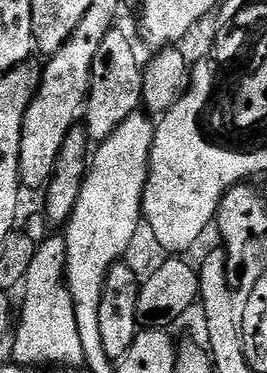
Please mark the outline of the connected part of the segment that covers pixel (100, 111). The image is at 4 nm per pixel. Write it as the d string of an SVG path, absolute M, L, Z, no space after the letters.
M120 27L109 30L97 52L97 59L99 64L94 68L93 83L89 86L89 95L83 110L83 128L93 143L106 141L123 123L123 119L142 108L145 77L143 61L137 58L137 49L133 46L132 39Z

